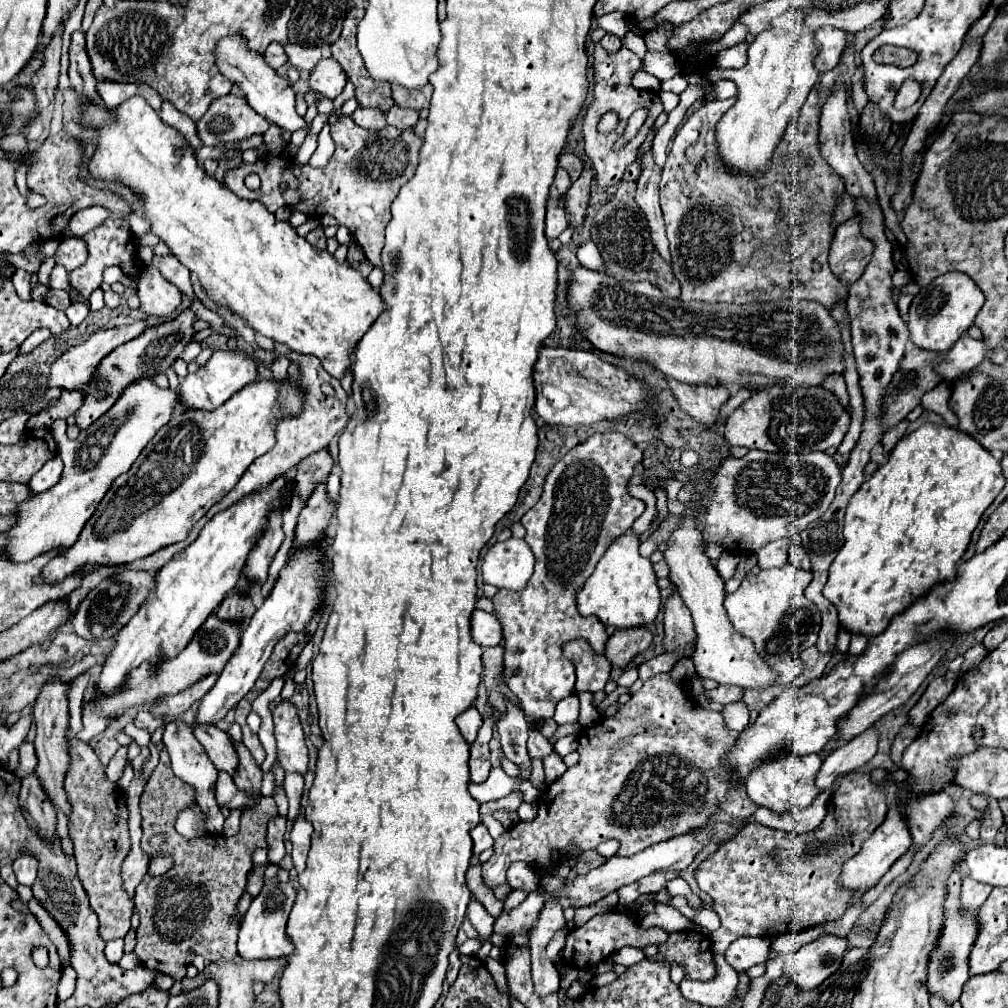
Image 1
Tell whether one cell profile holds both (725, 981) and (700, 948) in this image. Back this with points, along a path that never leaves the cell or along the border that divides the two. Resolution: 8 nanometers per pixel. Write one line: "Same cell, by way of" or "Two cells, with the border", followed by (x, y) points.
Two cells, with the border (685, 978), (692, 981), (713, 981), (716, 978), (716, 976), (719, 975), (716, 963), (714, 962), (714, 952)

